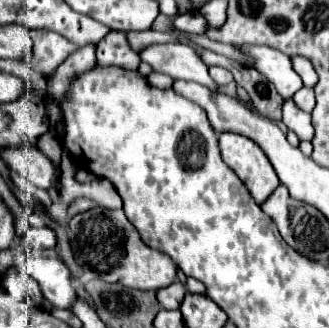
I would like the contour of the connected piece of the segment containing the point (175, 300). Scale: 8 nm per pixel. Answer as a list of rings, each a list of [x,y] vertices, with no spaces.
[[[175,281],[173,285],[157,291],[157,303],[163,309],[179,309],[183,297],[185,297],[185,285],[179,283],[179,281]]]

